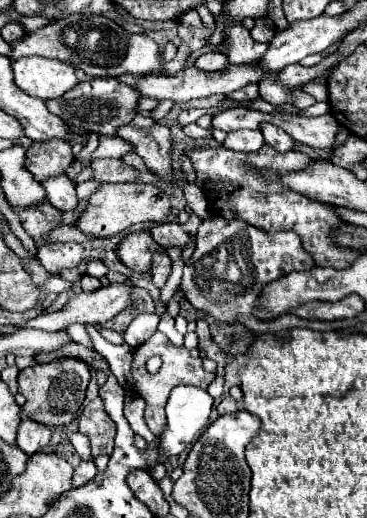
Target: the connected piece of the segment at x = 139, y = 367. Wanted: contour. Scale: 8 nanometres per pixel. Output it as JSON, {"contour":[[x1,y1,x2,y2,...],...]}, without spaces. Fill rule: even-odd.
{"contour":[[154,332,144,344,140,344,134,350,134,362,132,362,132,378,134,378,134,388,136,392,146,400,146,410,144,410,144,420,148,424,148,428,160,436,166,430,166,414,164,414,164,406,166,400,170,396,170,390,178,384,190,384,190,386,198,386,198,388,208,388,210,382,216,378,216,374,206,372,202,368,202,358,192,358,190,352,186,348,178,348,174,346,166,334,162,332],[150,356,160,356,162,358,162,368,156,374,150,374,146,370,146,360]]}

